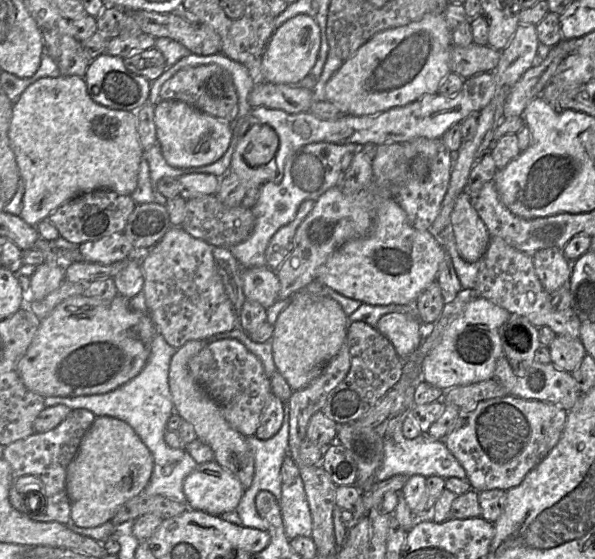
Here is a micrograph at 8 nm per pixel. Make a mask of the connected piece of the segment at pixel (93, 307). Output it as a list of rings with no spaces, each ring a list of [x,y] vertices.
[[[85,295],[72,296],[59,303],[41,320],[32,342],[18,363],[18,373],[30,391],[45,398],[104,394],[140,373],[149,358],[156,332],[156,326],[149,314],[131,308],[129,300],[122,295],[117,295],[113,300]]]

